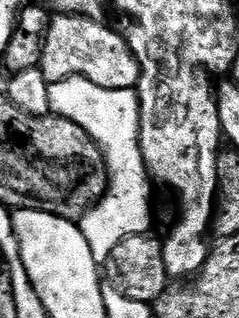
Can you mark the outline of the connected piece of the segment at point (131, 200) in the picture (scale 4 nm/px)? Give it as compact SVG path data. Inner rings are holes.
M81 77L53 81L48 90L51 112L78 123L103 152L108 188L102 200L81 218L79 226L96 263L104 265L122 239L151 230L154 187L141 153L140 99L136 89L107 89Z

